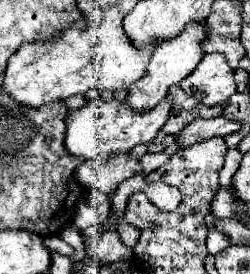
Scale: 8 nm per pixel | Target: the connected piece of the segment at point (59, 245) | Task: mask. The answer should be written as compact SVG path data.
M52 235L49 237L44 238L44 245L50 251L60 252L66 256L71 256L74 253L74 249L70 248L66 242L64 242L60 237L57 235Z

